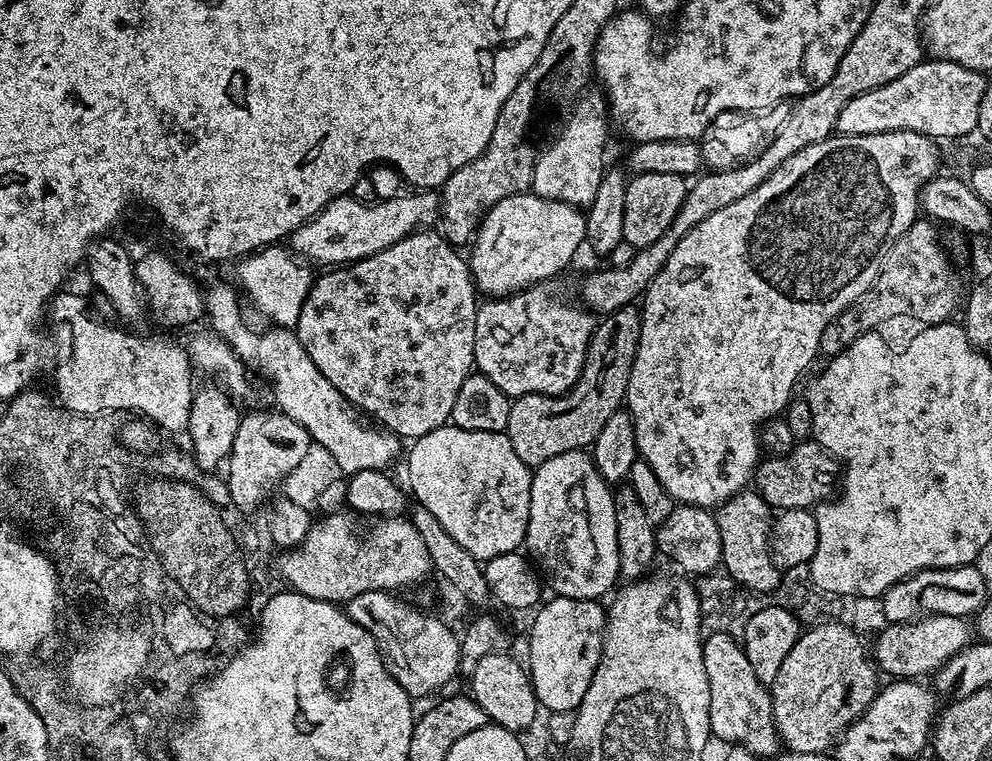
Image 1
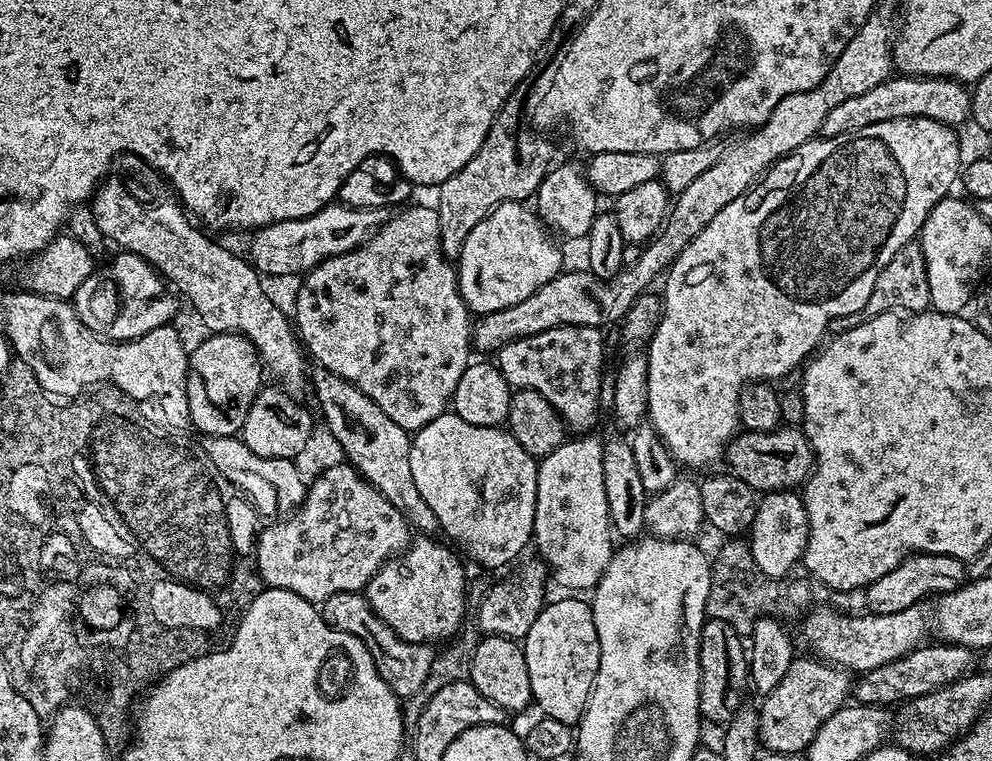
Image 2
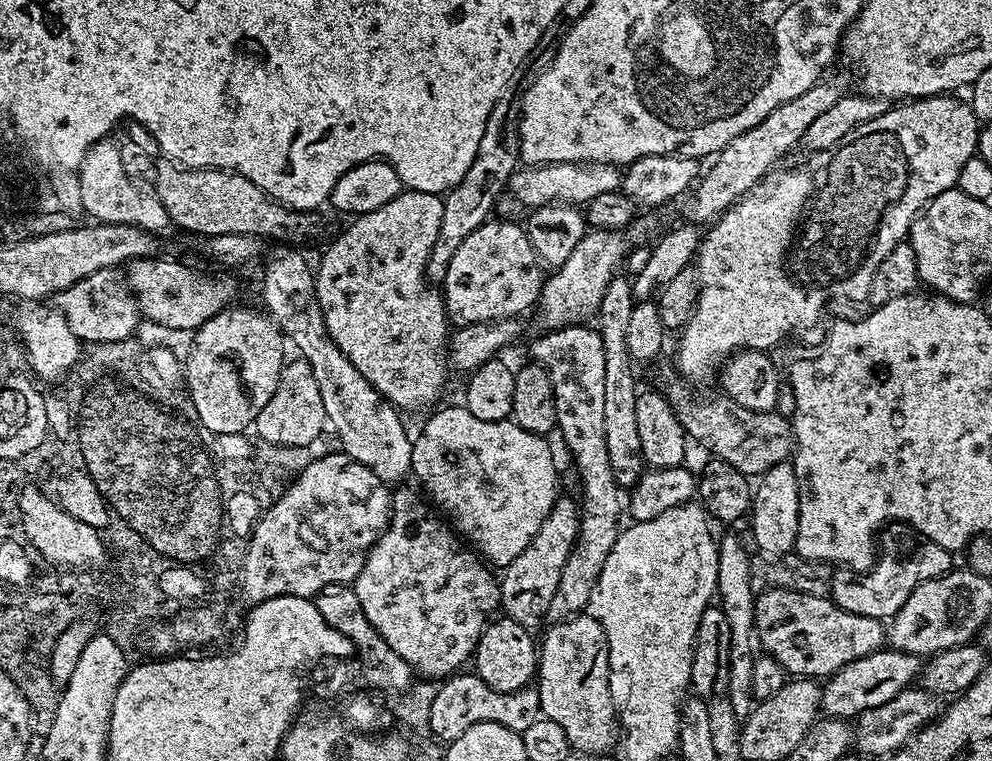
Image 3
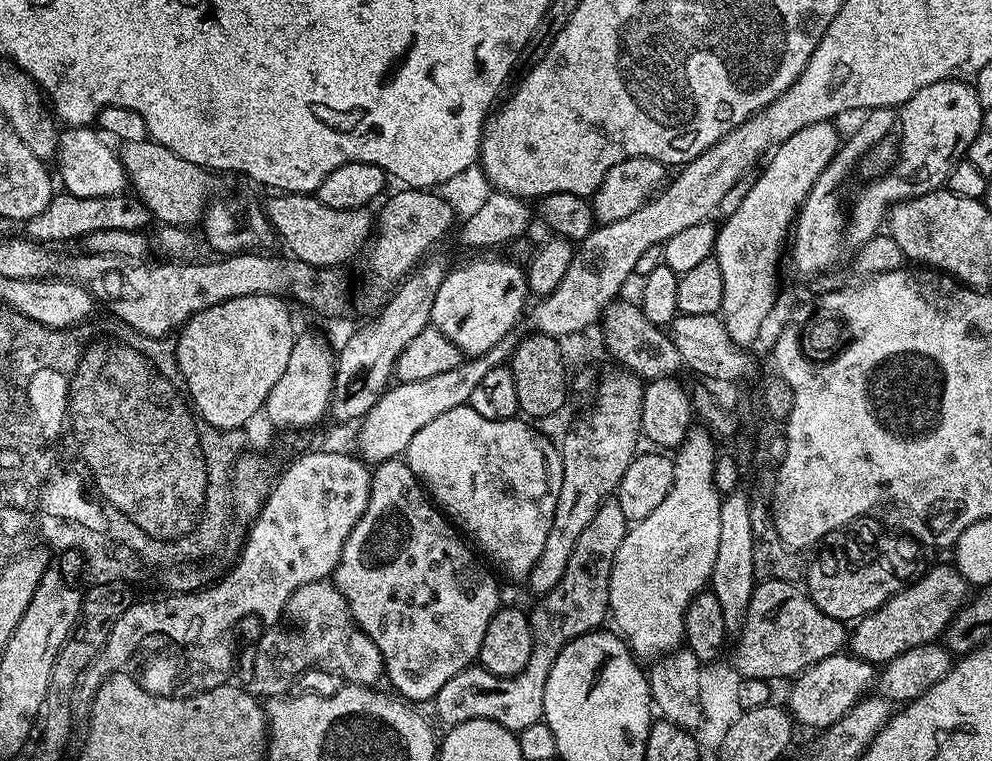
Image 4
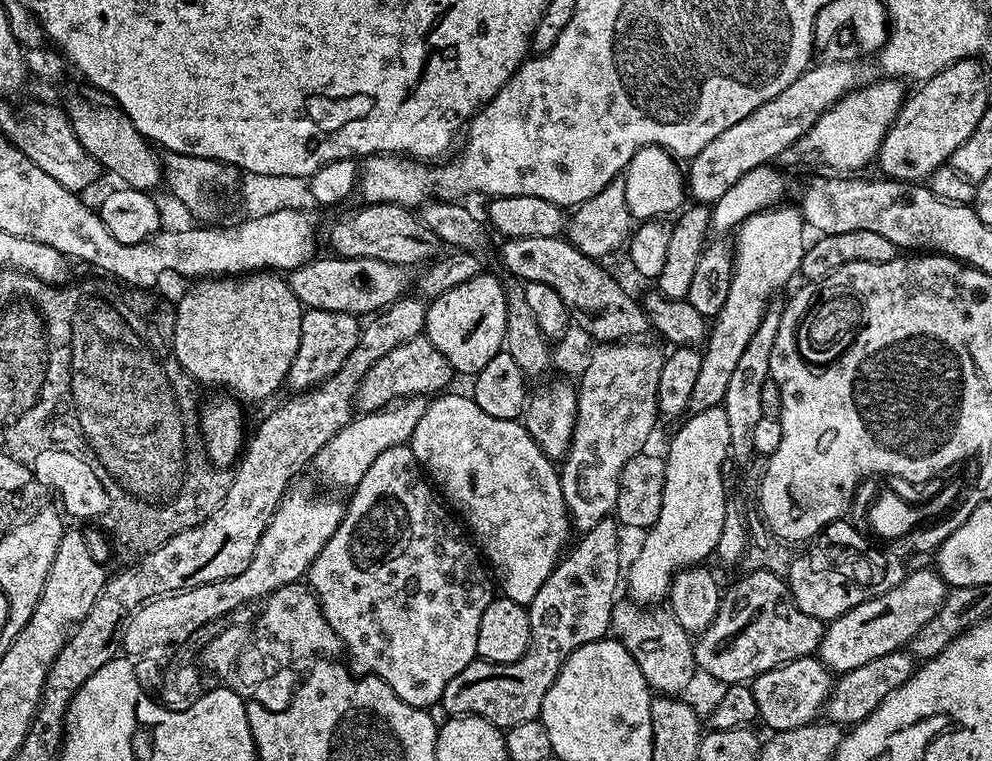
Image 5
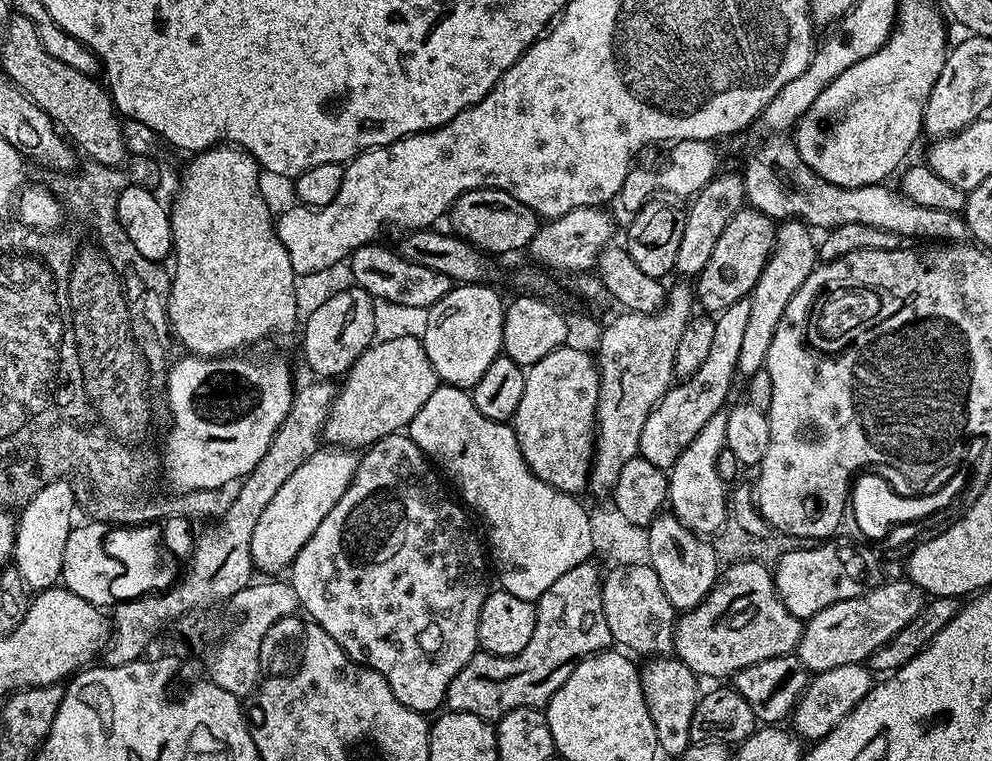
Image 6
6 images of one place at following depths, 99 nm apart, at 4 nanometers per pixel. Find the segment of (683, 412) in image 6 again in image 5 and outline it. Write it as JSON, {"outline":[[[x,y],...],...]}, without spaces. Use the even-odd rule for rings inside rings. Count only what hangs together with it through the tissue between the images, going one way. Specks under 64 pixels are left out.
{"outline":[[[777,206],[767,212],[759,212],[746,218],[735,229],[732,281],[726,294],[722,310],[710,324],[706,336],[706,347],[702,352],[702,370],[698,370],[698,382],[694,382],[694,394],[690,405],[692,412],[723,405],[726,386],[742,359],[754,330],[762,322],[769,304],[773,303],[775,292],[780,292],[800,271],[804,257],[806,225],[799,207]]]}

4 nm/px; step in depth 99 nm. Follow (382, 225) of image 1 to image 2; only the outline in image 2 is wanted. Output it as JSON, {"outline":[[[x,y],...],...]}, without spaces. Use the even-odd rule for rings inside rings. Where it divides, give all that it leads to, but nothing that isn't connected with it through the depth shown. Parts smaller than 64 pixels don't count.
{"outline":[[[333,202],[306,218],[266,224],[263,228],[255,229],[251,263],[256,271],[265,277],[299,277],[301,274],[307,274],[311,268],[317,268],[322,261],[338,254],[346,254],[365,244],[373,232],[387,222],[389,215],[387,208],[351,208],[348,204]]]}

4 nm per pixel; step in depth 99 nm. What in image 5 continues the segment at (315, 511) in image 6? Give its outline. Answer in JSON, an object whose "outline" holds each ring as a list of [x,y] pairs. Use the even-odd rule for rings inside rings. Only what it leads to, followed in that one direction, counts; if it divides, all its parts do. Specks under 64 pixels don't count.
{"outline":[[[409,398],[390,404],[379,412],[357,415],[342,430],[338,430],[338,434],[334,434],[334,438],[330,438],[330,442],[326,442],[322,450],[318,450],[311,467],[316,468],[321,482],[332,488],[356,488],[358,482],[362,482],[362,474],[366,474],[366,470],[374,466],[374,458],[378,458],[378,454],[411,441],[414,426],[418,426],[418,418],[422,418],[425,407],[423,399]]]}

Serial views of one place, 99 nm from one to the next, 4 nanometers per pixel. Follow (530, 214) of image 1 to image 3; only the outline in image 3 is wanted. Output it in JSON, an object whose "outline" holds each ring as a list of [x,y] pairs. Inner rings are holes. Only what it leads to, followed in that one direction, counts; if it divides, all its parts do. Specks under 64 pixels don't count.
{"outline":[[[508,218],[489,219],[478,226],[478,230],[458,246],[454,258],[450,258],[442,285],[442,303],[447,319],[451,323],[453,320],[456,328],[511,320],[539,301],[545,282],[545,277],[540,276],[542,265],[530,246],[527,231],[512,222]]]}

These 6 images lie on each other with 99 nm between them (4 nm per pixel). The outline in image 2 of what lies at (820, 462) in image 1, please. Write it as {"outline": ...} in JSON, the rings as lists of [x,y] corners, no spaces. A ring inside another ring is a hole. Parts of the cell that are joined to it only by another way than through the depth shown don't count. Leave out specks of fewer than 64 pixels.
{"outline":[[[781,426],[774,429],[773,432],[741,431],[733,436],[732,441],[728,444],[726,464],[727,460],[729,466],[732,467],[729,468],[731,475],[738,477],[742,482],[746,482],[746,486],[750,486],[757,494],[799,489],[804,481],[812,475],[814,467],[810,442],[805,438],[803,431],[796,426]]]}

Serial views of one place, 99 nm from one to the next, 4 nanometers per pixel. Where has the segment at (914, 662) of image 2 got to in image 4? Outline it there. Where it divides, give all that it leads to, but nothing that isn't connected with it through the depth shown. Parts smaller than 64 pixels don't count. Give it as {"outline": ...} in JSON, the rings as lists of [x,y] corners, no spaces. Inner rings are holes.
{"outline":[[[837,654],[822,658],[814,666],[791,681],[792,689],[788,692],[786,707],[795,723],[804,728],[823,730],[834,726],[842,714],[849,712],[859,700],[865,699],[873,691],[878,672],[866,660],[860,660],[851,654]]]}

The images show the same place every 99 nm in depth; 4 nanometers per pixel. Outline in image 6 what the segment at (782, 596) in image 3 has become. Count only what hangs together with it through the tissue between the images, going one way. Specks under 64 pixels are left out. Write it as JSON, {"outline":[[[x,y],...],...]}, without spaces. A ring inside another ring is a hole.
{"outline":[[[739,560],[736,564],[727,565],[727,567],[717,575],[715,586],[710,590],[710,594],[706,594],[706,598],[701,604],[694,606],[689,612],[683,613],[683,615],[677,619],[676,626],[672,629],[672,646],[675,659],[681,660],[691,672],[696,673],[697,677],[728,676],[728,678],[732,678],[746,666],[754,666],[758,662],[766,662],[766,658],[778,658],[779,656],[787,656],[795,653],[796,643],[800,641],[801,627],[802,621],[794,614],[790,614],[790,610],[786,610],[786,606],[781,602],[780,595],[776,592],[776,582],[769,565],[759,560]]]}

